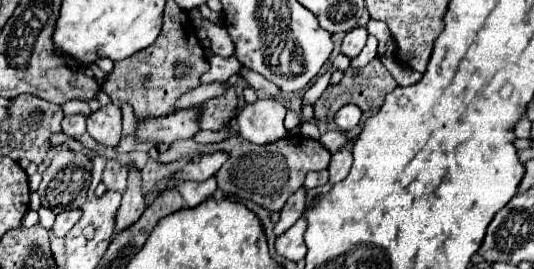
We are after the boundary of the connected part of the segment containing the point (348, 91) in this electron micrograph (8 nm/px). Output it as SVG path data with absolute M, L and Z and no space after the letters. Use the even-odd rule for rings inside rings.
M373 59L369 65L365 65L363 69L347 69L343 79L333 85L333 87L327 87L323 91L323 95L317 99L317 103L313 105L315 107L315 117L319 121L331 121L333 115L345 105L345 103L355 103L359 105L363 111L371 111L371 113L377 113L377 109L383 105L385 101L385 95L391 93L393 89L397 87L395 79L391 79L391 73L385 69L385 65L379 61L379 59Z

